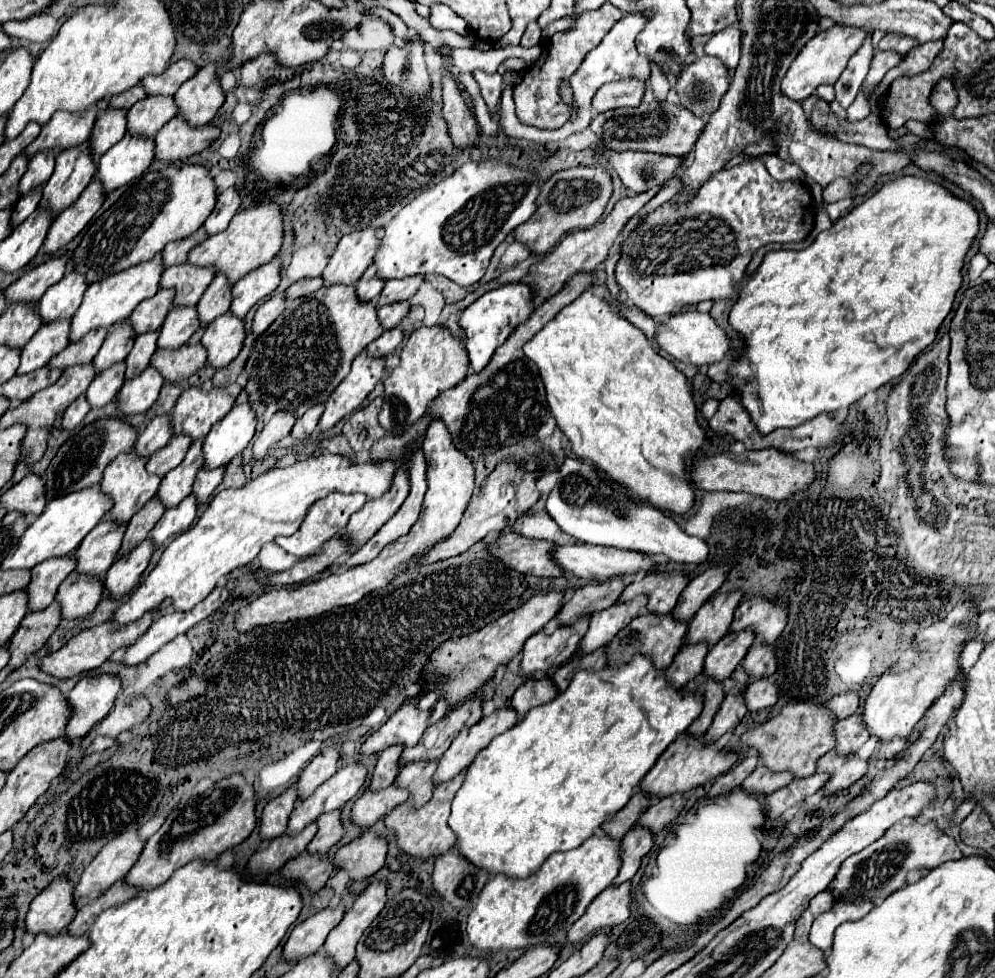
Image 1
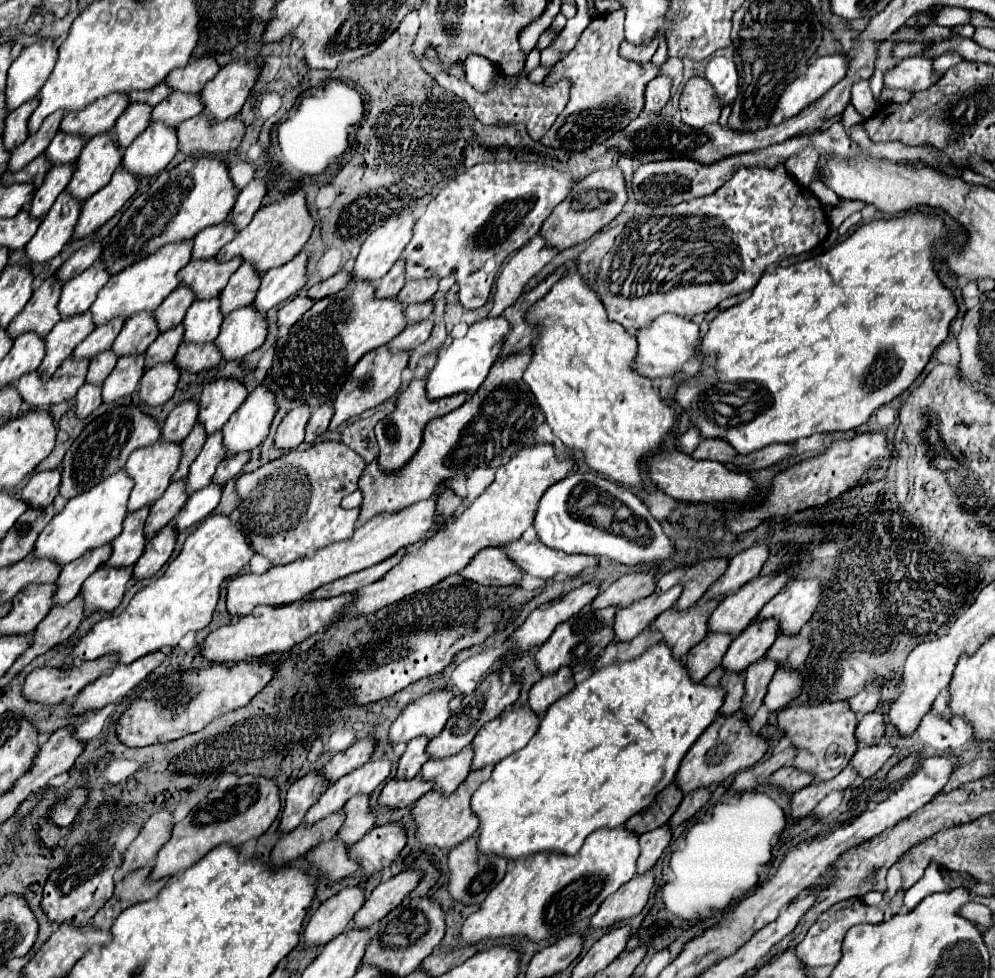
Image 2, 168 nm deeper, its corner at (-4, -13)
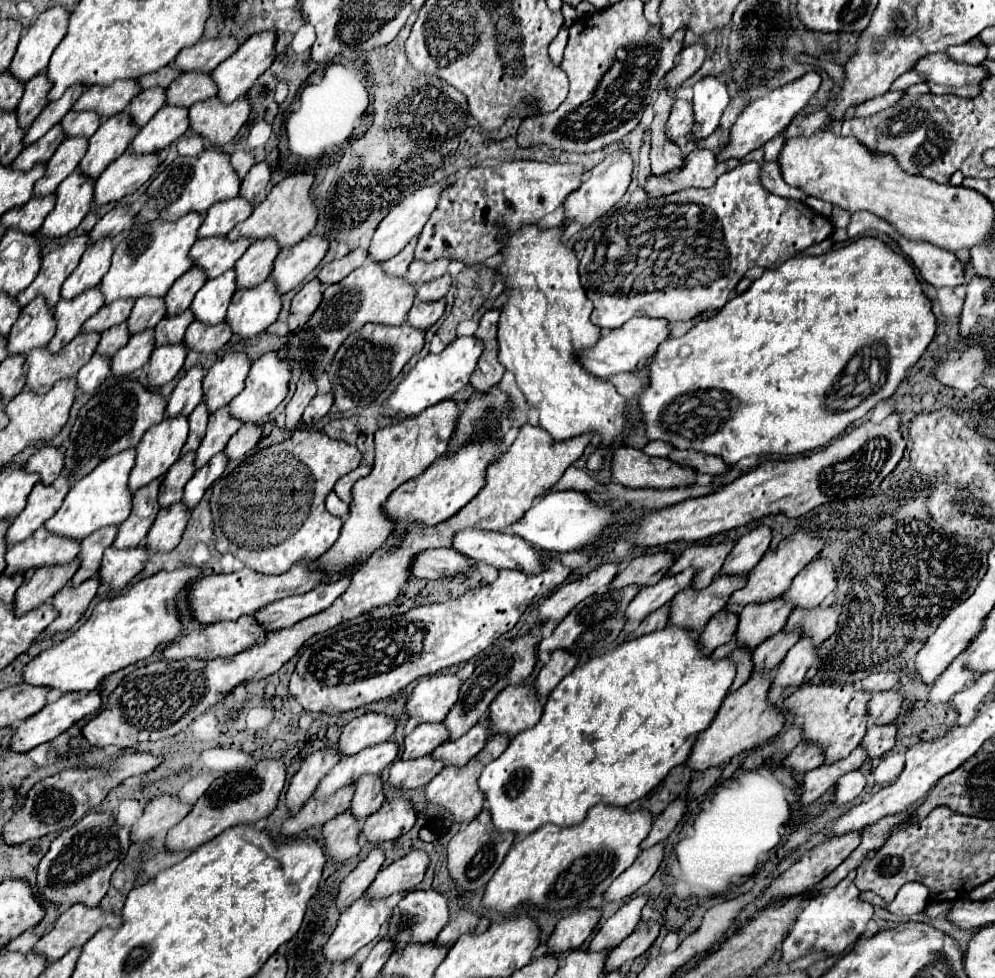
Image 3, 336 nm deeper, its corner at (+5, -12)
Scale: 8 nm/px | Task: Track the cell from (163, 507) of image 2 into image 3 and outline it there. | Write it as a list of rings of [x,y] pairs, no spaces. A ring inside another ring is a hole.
[[[194,451],[182,455],[166,473],[162,487],[160,487],[160,507],[170,507],[172,503],[178,503],[182,499],[184,485],[192,479],[196,473],[194,467]]]

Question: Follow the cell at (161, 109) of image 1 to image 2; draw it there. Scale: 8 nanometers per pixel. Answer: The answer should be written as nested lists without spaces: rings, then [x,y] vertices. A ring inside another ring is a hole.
[[[171,92],[167,100],[157,104],[151,112],[151,122],[163,122],[169,128],[177,128],[187,118],[197,116],[203,110],[203,104],[199,102],[197,94],[181,94],[181,92]]]

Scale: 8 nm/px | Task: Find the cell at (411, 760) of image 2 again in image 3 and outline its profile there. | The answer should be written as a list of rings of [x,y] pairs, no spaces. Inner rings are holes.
[[[420,723],[410,735],[406,735],[402,759],[424,757],[432,753],[434,747],[444,743],[448,737],[450,731],[444,727],[444,723]]]

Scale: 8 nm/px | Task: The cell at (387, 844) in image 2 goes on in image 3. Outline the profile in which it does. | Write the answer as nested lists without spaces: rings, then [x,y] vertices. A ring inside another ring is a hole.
[[[396,797],[384,801],[384,805],[364,821],[362,835],[370,843],[392,841],[402,833],[408,833],[414,823],[416,823],[416,809],[412,801]]]

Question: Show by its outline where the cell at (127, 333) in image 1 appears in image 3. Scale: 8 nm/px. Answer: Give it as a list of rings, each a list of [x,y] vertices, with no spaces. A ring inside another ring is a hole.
[[[142,297],[136,301],[128,317],[128,329],[132,335],[144,329],[152,329],[164,315],[166,315],[164,297]]]

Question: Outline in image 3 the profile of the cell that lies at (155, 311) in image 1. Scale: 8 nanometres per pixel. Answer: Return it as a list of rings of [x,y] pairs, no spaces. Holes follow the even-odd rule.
[[[192,267],[190,271],[186,271],[166,293],[166,309],[168,315],[178,315],[182,311],[186,311],[194,299],[194,295],[198,293],[198,289],[208,281],[206,271],[202,271],[200,267]]]

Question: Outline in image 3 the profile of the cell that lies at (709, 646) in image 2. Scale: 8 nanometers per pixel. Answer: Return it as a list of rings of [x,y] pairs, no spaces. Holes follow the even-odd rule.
[[[720,611],[708,621],[706,629],[700,633],[700,645],[704,647],[706,653],[712,653],[718,645],[724,645],[726,641],[730,641],[736,629],[738,629],[738,615]]]

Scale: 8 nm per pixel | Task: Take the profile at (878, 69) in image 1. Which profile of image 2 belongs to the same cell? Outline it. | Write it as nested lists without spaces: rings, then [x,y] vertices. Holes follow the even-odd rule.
[[[911,56],[907,60],[901,60],[895,68],[887,70],[883,76],[885,88],[903,88],[913,94],[919,90],[927,90],[937,80],[939,76],[933,74],[931,60],[923,56]]]

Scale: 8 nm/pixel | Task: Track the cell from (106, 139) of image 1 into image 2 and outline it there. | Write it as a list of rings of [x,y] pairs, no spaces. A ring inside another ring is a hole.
[[[129,104],[127,110],[115,122],[117,146],[123,152],[147,126],[151,118],[151,106],[147,104]]]

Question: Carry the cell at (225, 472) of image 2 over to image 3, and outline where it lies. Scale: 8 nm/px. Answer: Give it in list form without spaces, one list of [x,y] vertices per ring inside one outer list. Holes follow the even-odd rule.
[[[254,423],[254,427],[240,427],[232,435],[232,439],[228,441],[228,445],[224,449],[226,455],[228,455],[228,459],[240,459],[240,457],[244,457],[252,447],[256,447],[256,443],[260,441],[260,437],[262,437],[262,425]]]

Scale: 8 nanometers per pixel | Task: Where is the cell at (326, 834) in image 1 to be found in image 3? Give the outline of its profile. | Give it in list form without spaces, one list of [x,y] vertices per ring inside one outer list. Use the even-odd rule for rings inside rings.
[[[362,775],[362,779],[356,781],[356,793],[350,811],[358,815],[358,821],[364,821],[368,815],[378,811],[382,803],[384,803],[384,789],[380,775]]]

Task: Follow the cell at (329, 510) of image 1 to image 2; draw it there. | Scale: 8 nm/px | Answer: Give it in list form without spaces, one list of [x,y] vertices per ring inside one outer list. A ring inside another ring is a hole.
[[[319,442],[309,450],[291,450],[289,454],[257,468],[255,472],[241,474],[237,478],[237,492],[243,502],[241,524],[251,538],[253,548],[277,566],[295,562],[309,552],[325,548],[327,544],[351,538],[355,532],[359,510],[341,508],[341,500],[358,489],[358,481],[365,466],[367,464],[363,462],[363,458],[343,442]]]

